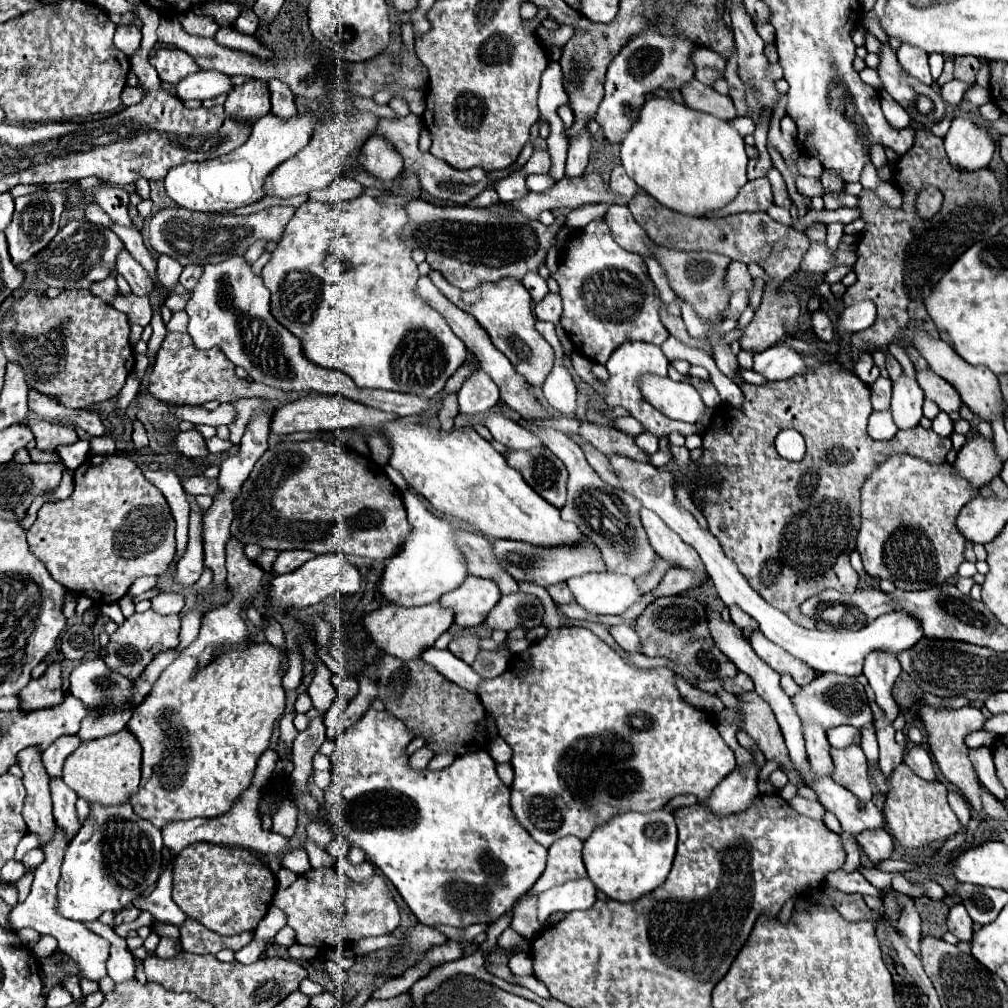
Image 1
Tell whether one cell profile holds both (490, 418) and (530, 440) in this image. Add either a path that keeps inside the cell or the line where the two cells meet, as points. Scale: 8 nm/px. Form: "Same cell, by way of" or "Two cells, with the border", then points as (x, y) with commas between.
Same cell, by way of (511, 429)

